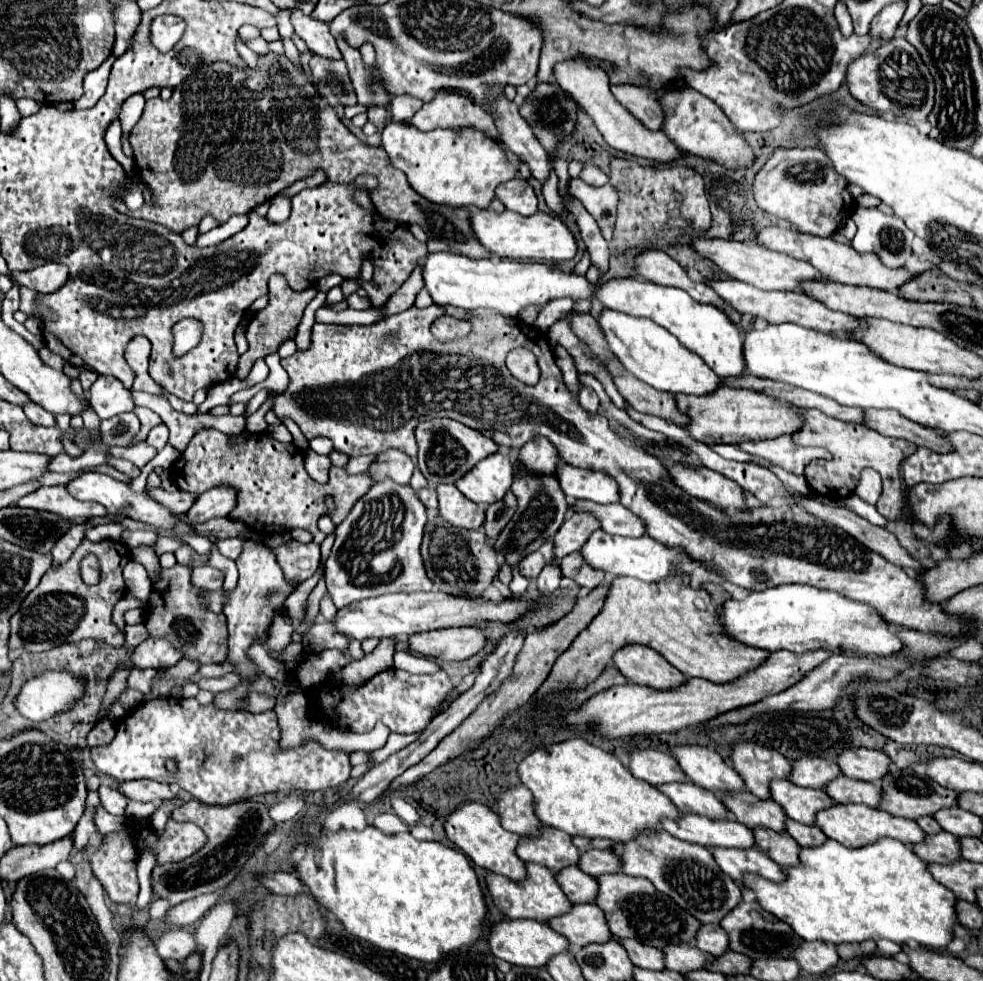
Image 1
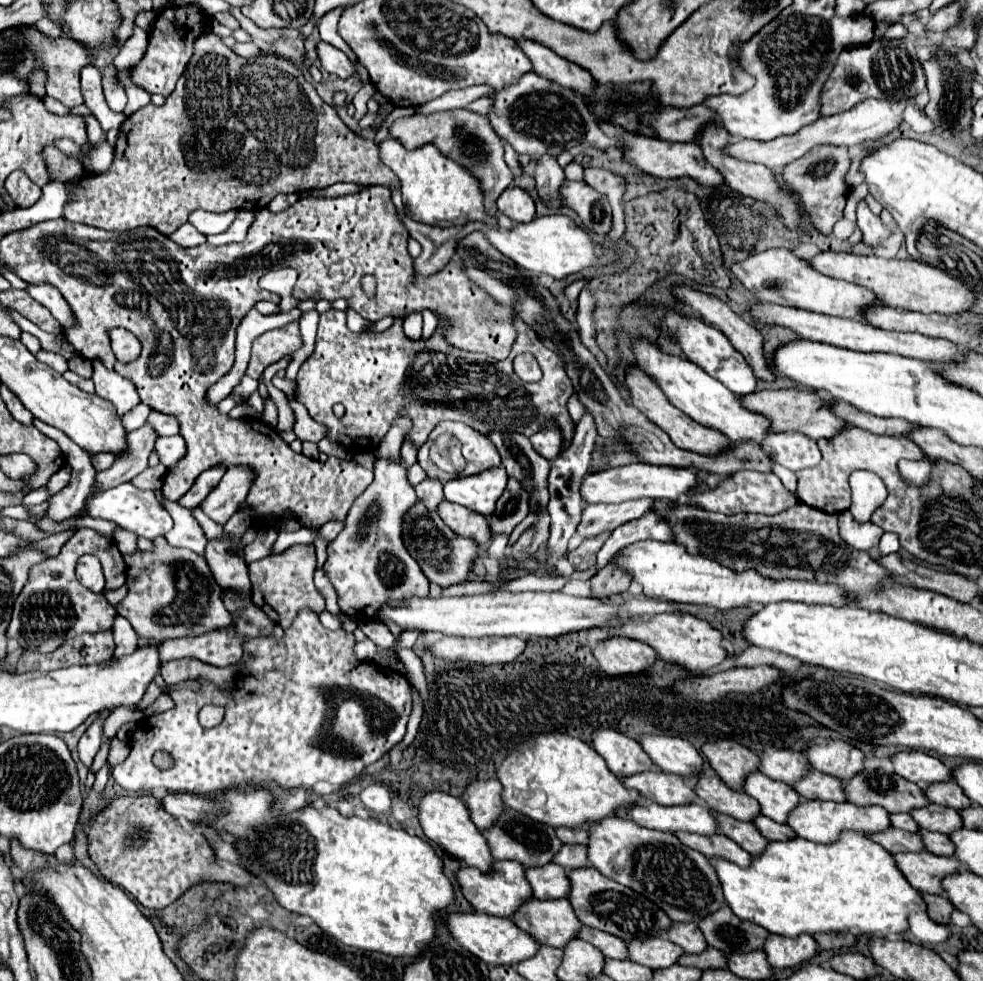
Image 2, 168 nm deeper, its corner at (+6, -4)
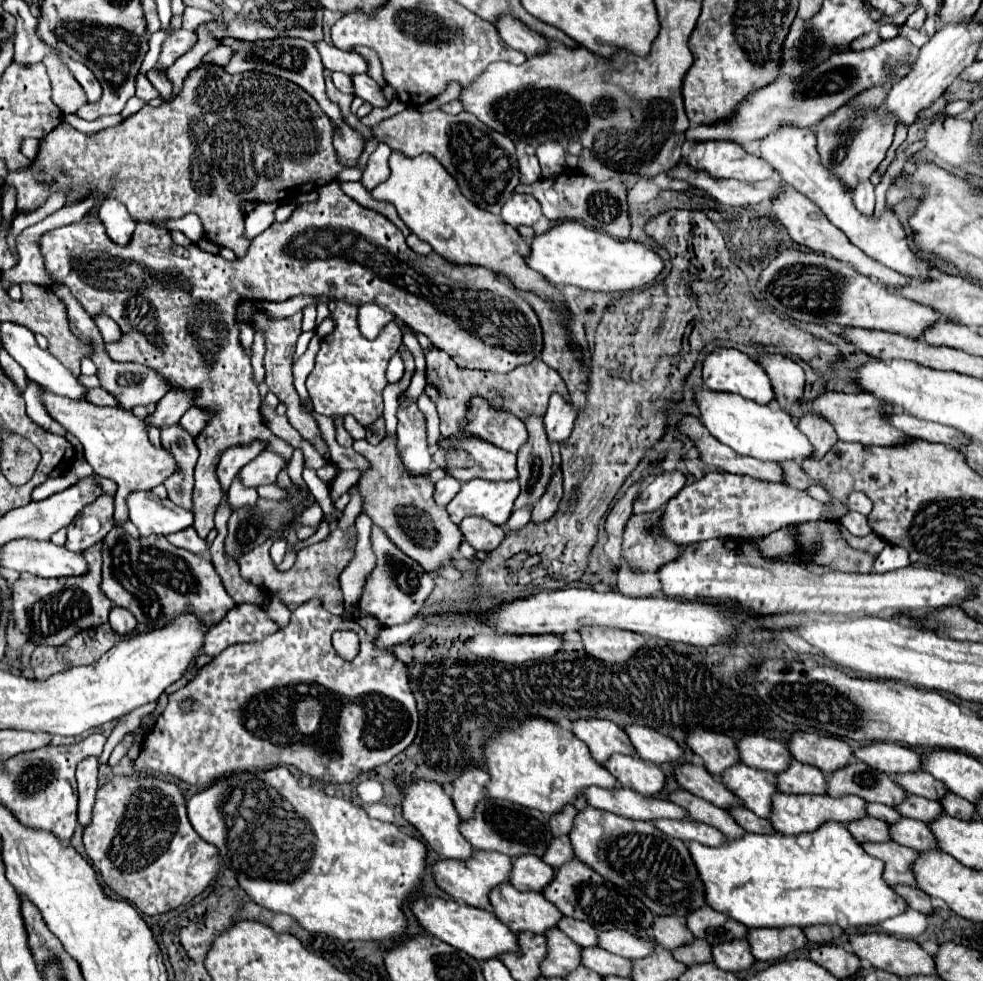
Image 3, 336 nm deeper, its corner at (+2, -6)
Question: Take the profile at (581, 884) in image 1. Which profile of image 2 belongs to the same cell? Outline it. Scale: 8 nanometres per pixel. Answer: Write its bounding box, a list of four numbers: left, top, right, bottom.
[526,862,570,900]

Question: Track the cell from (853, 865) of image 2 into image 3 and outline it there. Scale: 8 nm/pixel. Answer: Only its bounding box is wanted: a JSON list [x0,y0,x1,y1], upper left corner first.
[686,822,906,928]

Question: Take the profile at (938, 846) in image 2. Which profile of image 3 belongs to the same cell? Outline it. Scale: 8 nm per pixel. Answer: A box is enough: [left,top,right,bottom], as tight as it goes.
[890,818,938,852]

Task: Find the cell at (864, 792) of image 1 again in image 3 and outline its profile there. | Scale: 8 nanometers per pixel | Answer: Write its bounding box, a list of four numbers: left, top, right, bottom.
[776,760,826,794]

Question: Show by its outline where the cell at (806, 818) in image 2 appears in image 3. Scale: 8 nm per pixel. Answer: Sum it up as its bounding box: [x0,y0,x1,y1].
[768,792,866,834]

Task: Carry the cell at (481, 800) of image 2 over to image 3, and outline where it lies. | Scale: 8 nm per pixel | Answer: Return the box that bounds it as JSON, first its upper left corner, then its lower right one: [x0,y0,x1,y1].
[452,768,490,820]

